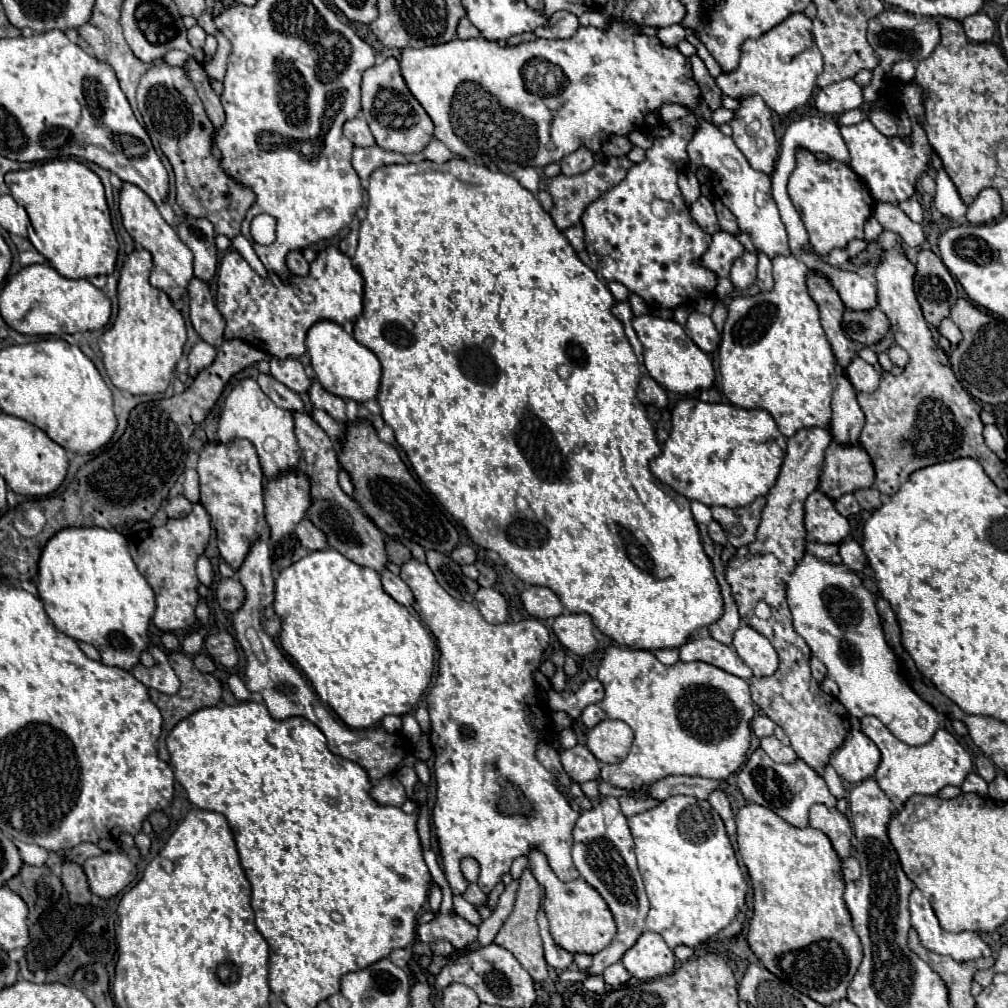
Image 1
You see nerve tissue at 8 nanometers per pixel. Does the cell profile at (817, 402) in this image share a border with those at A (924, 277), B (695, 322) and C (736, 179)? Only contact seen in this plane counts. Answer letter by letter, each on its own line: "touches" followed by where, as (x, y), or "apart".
A: apart
B: touches (720, 342)
C: touches (781, 255)

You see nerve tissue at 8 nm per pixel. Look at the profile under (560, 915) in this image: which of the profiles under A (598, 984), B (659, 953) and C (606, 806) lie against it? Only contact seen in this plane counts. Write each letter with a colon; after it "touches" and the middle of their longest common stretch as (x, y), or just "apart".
A: apart
B: apart
C: touches (607, 907)

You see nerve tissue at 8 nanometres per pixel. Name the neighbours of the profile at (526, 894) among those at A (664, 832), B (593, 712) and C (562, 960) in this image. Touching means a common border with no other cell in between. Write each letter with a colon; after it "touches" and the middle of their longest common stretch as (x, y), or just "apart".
A: apart
B: apart
C: touches (541, 938)

